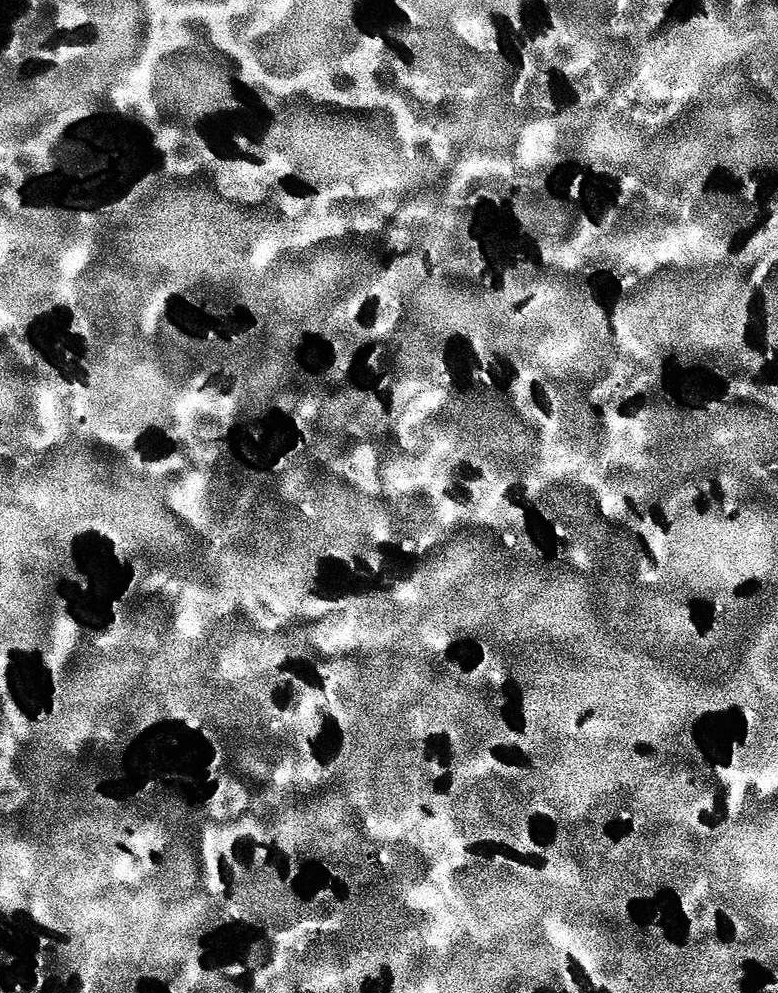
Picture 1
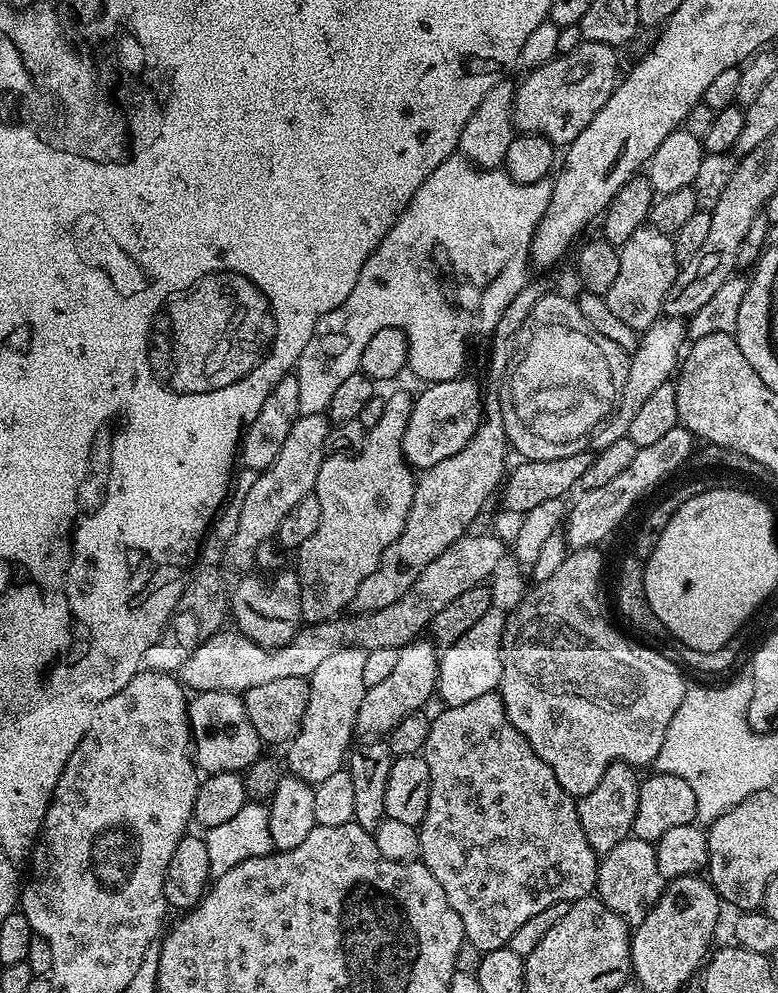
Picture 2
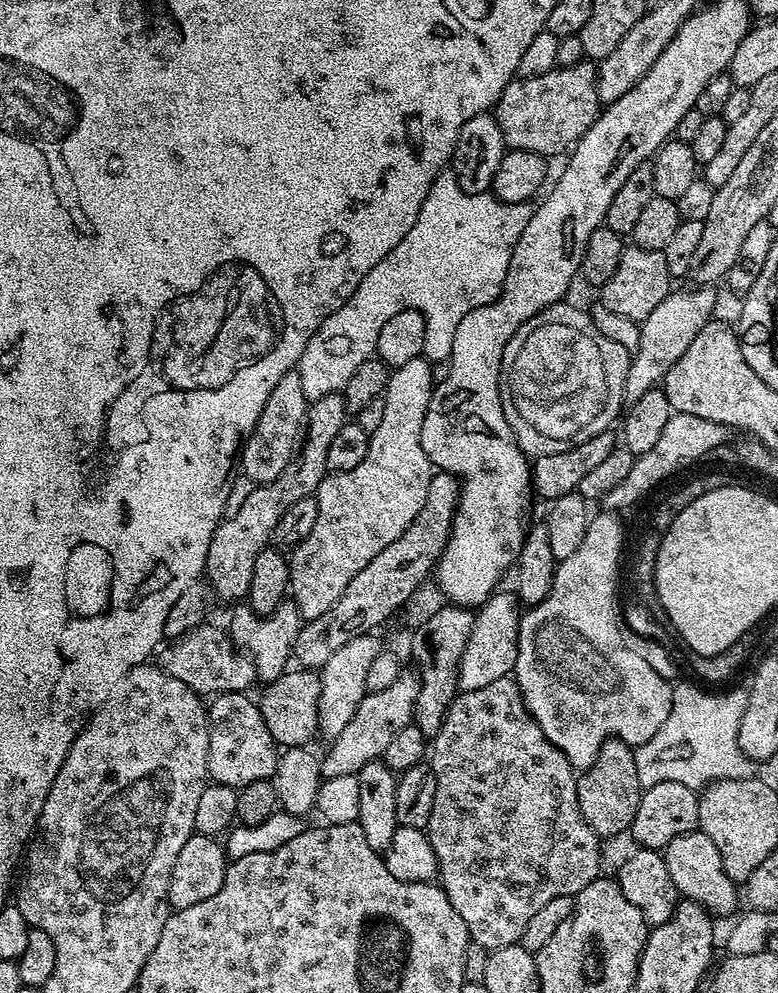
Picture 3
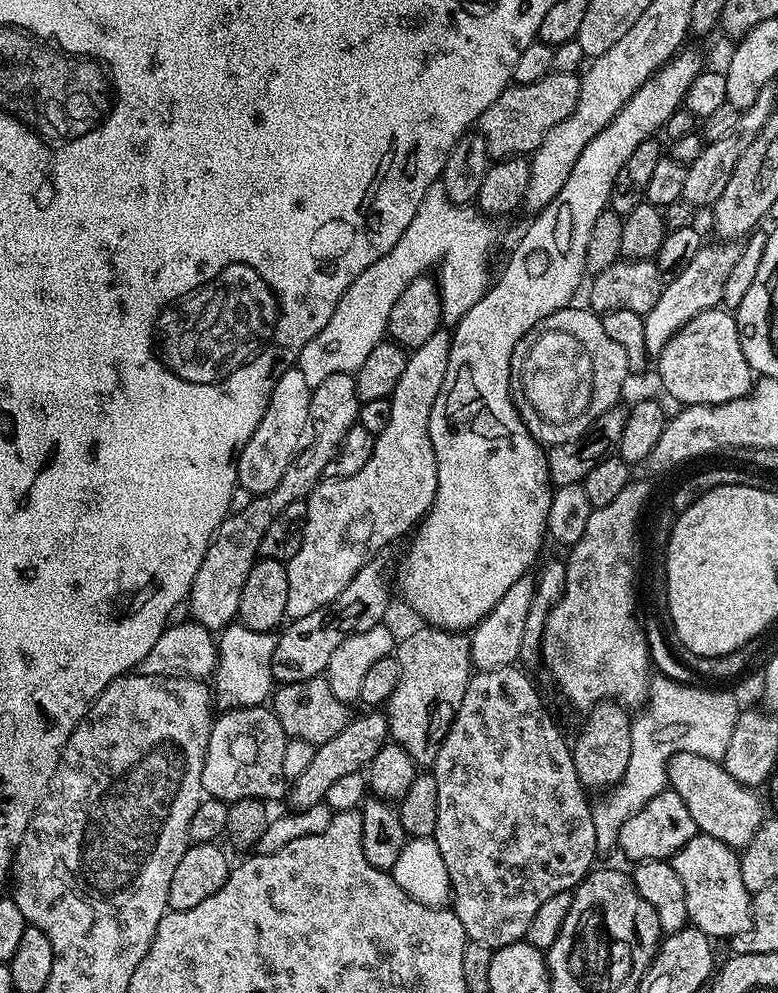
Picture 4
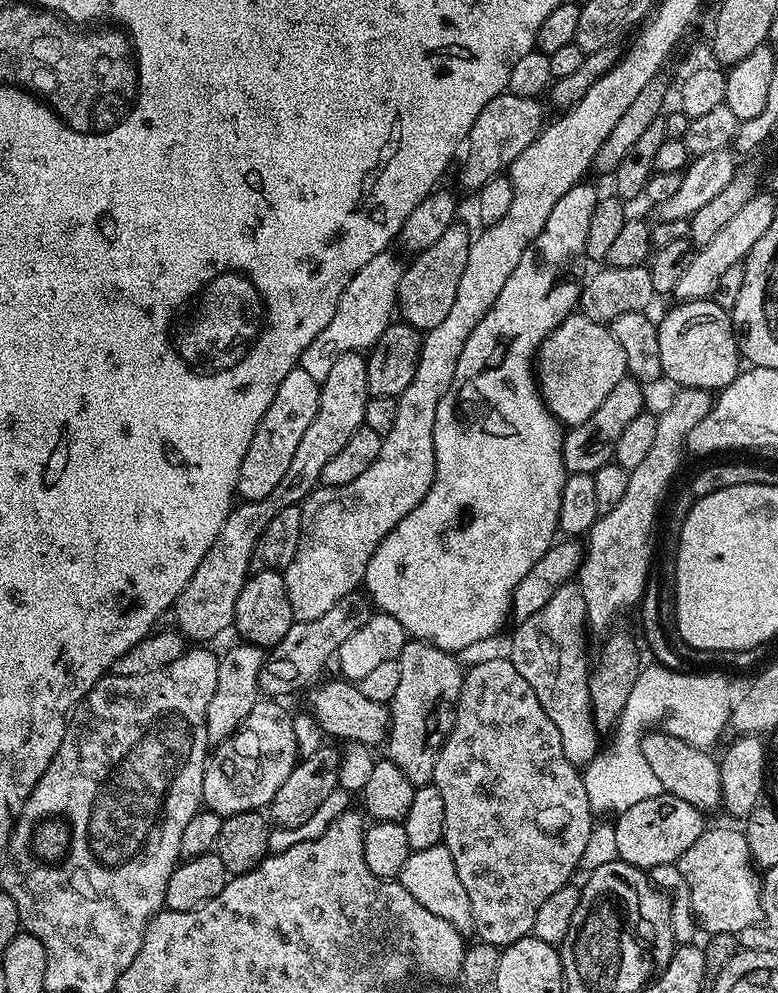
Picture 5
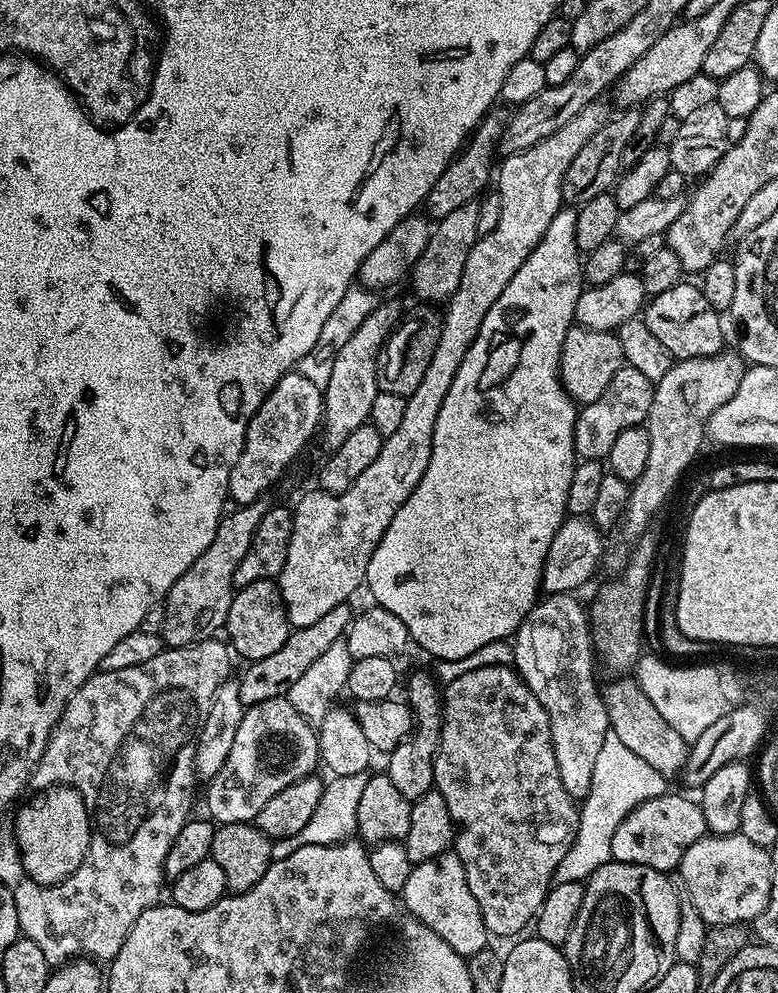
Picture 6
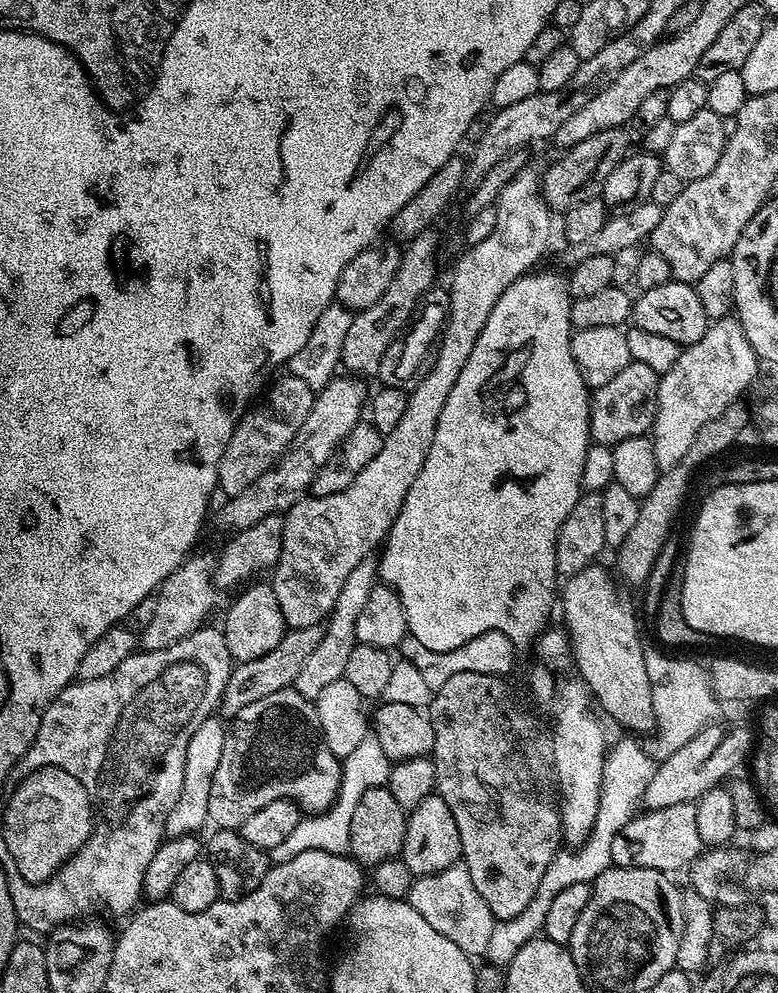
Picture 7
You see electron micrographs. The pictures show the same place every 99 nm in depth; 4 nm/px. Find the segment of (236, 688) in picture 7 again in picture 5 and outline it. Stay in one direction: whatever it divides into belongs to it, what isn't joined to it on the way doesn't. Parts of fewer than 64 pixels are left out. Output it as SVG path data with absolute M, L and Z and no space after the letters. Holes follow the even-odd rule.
M357 590L342 598L342 602L338 602L330 610L326 610L322 618L295 621L290 630L286 630L286 638L282 638L282 642L267 649L262 670L258 674L260 692L268 698L284 698L280 696L288 696L299 688L307 689L317 679L315 676L327 664L333 663L342 642L346 642L346 638L350 638L354 630L362 630L362 626L366 626L366 622L373 614L372 601L363 591Z

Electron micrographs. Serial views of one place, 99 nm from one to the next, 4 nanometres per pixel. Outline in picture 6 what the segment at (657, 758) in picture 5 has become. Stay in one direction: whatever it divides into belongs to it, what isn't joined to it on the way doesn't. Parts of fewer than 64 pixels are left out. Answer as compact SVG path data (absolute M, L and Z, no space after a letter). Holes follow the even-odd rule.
M635 678L613 680L616 681L609 688L605 687L602 692L608 711L609 729L618 734L619 740L631 752L638 754L648 765L654 766L658 774L672 778L675 772L676 775L683 773L684 764L688 761L689 741L684 740L682 734L678 734L678 730L674 730L674 726L670 726L670 722L662 718L662 714L658 714L654 702L646 698L642 686Z

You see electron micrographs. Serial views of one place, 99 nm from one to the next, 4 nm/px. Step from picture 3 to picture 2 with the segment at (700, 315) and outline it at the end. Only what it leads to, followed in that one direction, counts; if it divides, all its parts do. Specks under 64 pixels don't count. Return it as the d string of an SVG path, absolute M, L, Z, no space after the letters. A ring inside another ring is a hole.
M661 318L655 320L649 328L644 329L640 336L639 346L630 354L626 386L622 386L622 394L616 404L616 410L592 435L590 444L596 452L606 450L606 446L618 442L618 438L627 436L630 422L638 415L638 409L650 399L650 394L654 394L654 390L658 390L658 386L662 386L662 382L673 379L682 359L682 349L685 344L686 324L683 319Z

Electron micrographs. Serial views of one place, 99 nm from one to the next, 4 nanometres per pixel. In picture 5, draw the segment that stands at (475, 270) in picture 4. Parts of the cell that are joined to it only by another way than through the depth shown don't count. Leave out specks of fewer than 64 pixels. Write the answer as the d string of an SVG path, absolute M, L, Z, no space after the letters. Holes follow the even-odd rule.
M387 251L370 258L370 262L350 278L350 286L342 290L342 298L338 302L338 310L334 310L334 318L330 318L330 326L326 326L326 330L322 330L322 334L318 334L318 338L314 338L300 356L298 366L306 370L310 378L323 382L326 374L330 374L330 366L334 366L334 358L353 350L371 349L388 328L394 316L394 294L405 270L405 265L399 264L392 255Z

